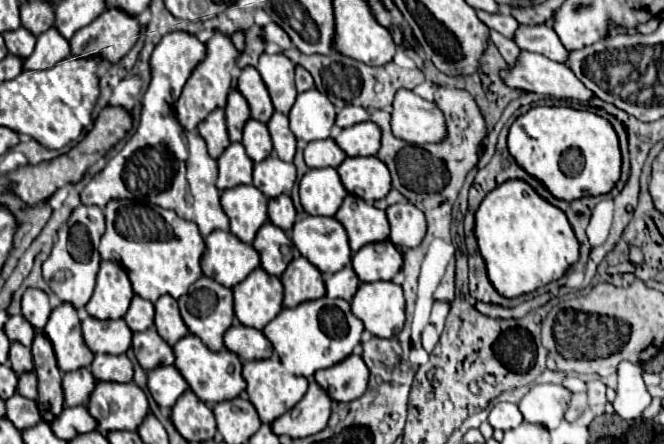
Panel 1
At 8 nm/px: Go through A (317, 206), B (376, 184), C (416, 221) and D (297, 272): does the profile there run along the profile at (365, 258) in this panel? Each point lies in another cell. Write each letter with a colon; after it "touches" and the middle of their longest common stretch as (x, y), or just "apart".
A: apart
B: apart
C: touches (395, 244)
D: apart

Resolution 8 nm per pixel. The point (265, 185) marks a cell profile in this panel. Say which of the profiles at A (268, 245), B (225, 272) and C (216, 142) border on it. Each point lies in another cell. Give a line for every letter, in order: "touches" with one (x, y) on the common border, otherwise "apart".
A: apart
B: apart
C: apart

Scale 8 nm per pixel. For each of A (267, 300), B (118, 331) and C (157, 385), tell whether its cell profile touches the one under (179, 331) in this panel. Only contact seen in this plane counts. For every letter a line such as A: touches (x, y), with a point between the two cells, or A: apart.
A: apart
B: apart
C: apart

